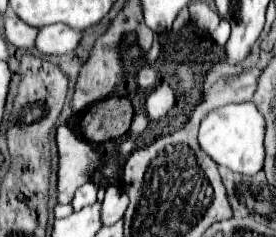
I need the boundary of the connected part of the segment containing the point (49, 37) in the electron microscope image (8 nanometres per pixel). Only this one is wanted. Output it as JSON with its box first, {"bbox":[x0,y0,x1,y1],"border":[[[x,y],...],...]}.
{"bbox":[35,23,83,55],"border":[[[63,23],[41,27],[37,35],[35,49],[45,55],[65,55],[79,47],[83,33],[71,31],[71,27],[63,27]]]}

